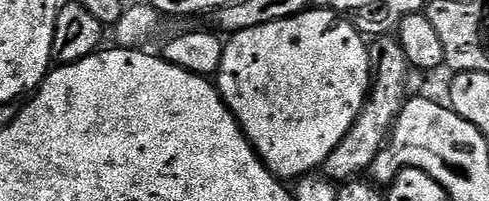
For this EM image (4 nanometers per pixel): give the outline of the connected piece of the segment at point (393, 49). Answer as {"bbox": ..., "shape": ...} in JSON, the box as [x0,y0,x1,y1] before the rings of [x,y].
{"bbox":[323,34,411,185],"shape":[[[392,34],[374,38],[369,47],[369,65],[369,96],[365,99],[355,125],[351,125],[347,137],[343,137],[331,157],[327,157],[323,168],[324,178],[334,185],[344,185],[356,180],[364,176],[361,175],[364,171],[366,174],[372,168],[375,157],[379,157],[379,153],[385,148],[407,98],[407,80],[411,75],[411,68],[401,48],[400,38]]]}

